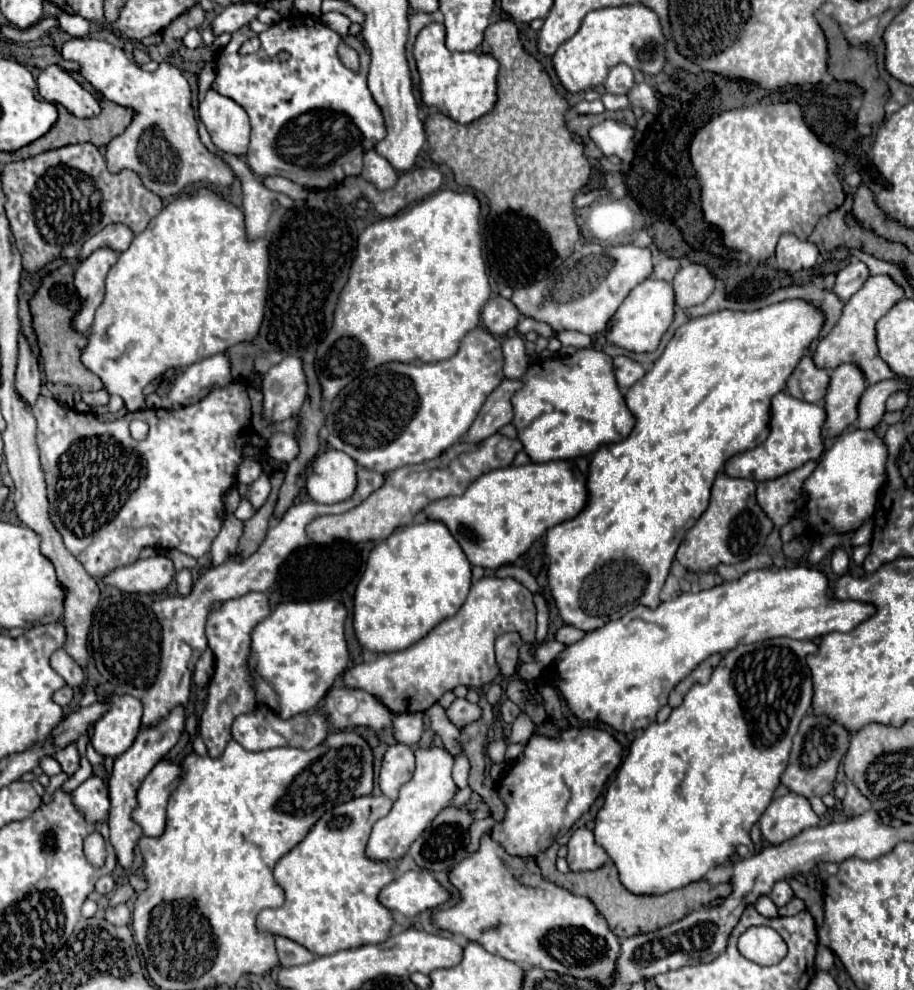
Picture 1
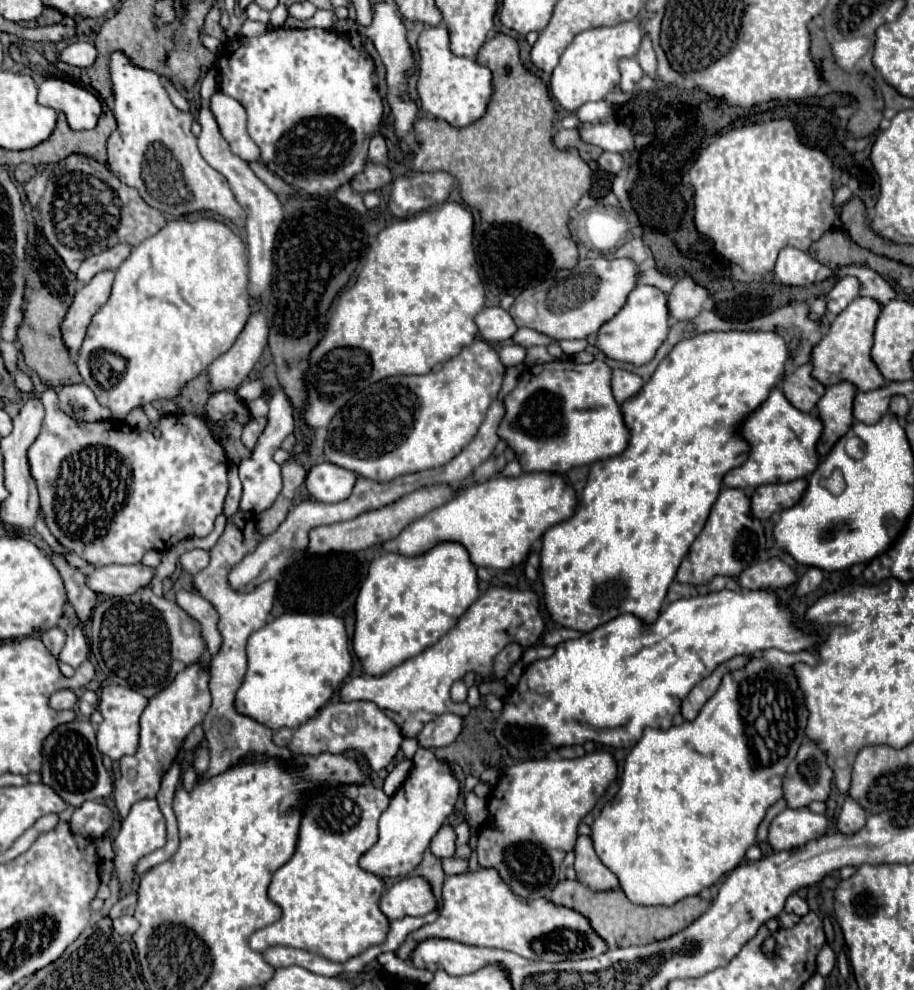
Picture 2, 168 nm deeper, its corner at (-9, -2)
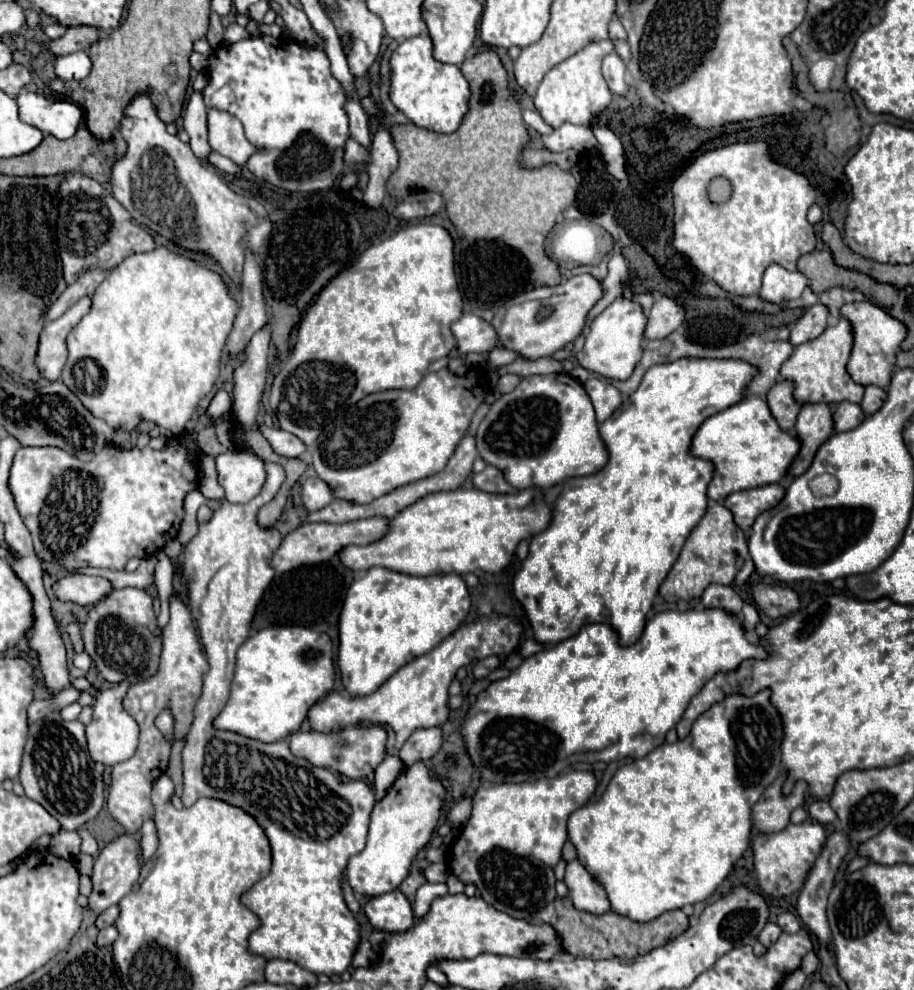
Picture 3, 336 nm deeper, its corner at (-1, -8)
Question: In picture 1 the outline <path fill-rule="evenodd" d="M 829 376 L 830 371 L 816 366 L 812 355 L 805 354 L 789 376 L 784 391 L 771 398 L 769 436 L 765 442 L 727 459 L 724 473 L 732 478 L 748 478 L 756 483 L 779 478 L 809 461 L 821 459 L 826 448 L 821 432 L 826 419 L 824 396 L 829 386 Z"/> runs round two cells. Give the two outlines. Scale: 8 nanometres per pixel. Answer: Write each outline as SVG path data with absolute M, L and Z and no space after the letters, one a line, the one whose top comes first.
M805 354L792 371L784 391L792 398L809 402L809 404L824 405L824 396L829 386L830 371L821 369L812 360L811 354Z
M787 391L778 392L771 398L769 436L759 446L727 459L724 473L732 478L748 478L756 483L779 478L809 461L818 461L826 448L821 434L825 419L824 405L797 400Z

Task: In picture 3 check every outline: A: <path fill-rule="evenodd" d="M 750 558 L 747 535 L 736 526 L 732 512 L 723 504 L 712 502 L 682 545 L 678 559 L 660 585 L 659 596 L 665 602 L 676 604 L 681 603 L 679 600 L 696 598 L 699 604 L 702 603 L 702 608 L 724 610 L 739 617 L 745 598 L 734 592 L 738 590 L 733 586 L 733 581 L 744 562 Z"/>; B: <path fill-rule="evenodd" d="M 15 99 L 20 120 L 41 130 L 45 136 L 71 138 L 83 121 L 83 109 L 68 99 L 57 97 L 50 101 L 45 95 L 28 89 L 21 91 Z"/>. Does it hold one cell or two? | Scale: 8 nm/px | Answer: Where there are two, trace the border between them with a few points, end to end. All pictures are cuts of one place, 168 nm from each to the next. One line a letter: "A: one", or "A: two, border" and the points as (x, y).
A: two, border (732, 586), (711, 583), (701, 593), (699, 601)
B: one

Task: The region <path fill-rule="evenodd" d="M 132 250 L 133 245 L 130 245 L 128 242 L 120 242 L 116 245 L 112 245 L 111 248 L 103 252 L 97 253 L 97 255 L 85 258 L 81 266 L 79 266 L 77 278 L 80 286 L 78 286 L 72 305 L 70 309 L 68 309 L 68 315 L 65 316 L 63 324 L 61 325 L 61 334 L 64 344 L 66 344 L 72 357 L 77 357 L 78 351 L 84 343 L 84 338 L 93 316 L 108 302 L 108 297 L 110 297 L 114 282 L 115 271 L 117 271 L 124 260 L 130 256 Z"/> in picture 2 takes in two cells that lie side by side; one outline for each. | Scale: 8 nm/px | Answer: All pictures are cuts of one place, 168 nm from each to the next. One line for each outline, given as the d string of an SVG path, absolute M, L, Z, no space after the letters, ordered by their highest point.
M120 242L103 252L97 253L97 255L85 258L77 271L79 284L87 284L97 272L102 270L117 271L124 260L130 256L132 250L133 245L130 245L128 242Z
M102 270L87 284L78 286L68 315L61 325L64 344L72 357L77 357L93 316L108 302L114 277L114 270Z

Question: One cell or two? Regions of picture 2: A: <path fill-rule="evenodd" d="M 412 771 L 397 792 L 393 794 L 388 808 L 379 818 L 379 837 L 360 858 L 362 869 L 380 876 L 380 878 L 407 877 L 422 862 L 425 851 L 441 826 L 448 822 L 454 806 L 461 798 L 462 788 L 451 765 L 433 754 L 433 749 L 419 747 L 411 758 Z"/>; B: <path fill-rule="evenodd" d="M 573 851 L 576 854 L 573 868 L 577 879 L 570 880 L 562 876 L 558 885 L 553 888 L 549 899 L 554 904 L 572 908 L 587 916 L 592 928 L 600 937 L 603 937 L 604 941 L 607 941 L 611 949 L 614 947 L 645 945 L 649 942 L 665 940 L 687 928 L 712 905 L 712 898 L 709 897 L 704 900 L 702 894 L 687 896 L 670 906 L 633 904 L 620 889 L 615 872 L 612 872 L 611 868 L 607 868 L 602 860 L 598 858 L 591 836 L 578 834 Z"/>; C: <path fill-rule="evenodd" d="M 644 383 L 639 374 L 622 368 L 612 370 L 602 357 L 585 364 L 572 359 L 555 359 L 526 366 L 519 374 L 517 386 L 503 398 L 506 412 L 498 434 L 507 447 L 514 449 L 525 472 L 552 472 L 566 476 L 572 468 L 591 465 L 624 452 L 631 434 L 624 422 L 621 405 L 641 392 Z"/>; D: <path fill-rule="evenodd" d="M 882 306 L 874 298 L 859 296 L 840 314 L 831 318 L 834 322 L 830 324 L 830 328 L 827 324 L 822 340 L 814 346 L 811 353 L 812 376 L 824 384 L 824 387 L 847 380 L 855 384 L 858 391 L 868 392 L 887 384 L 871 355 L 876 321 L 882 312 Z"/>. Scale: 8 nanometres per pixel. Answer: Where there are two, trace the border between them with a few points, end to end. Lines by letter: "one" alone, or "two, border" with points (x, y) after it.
A: one
B: two, border (576, 879), (595, 890), (619, 887)
C: two, border (613, 370), (611, 372), (611, 392), (613, 397), (621, 404)
D: one

